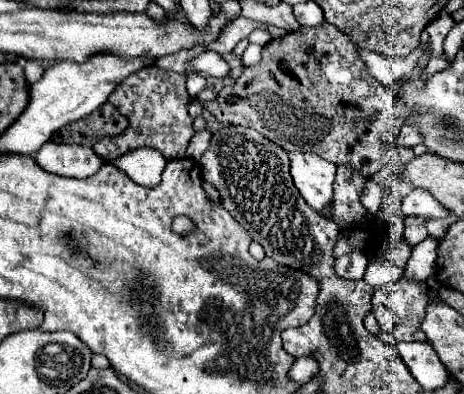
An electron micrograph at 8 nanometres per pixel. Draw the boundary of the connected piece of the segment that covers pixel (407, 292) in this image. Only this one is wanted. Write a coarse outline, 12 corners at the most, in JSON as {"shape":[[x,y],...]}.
{"shape":[[399,278],[373,294],[381,330],[427,342],[421,332],[429,300],[425,282]]}

